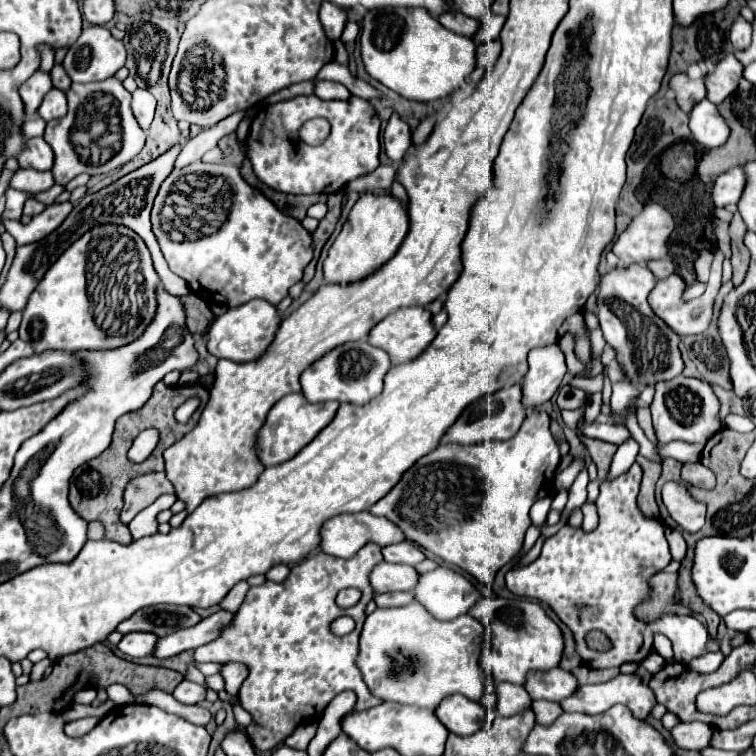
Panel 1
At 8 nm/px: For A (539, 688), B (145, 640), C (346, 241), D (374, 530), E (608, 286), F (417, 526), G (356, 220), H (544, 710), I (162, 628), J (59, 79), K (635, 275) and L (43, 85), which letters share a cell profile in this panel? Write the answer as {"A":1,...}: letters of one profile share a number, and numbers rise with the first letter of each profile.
{"A":1,"B":2,"C":3,"D":4,"E":5,"F":6,"G":3,"H":7,"I":8,"J":9,"K":5,"L":10}

